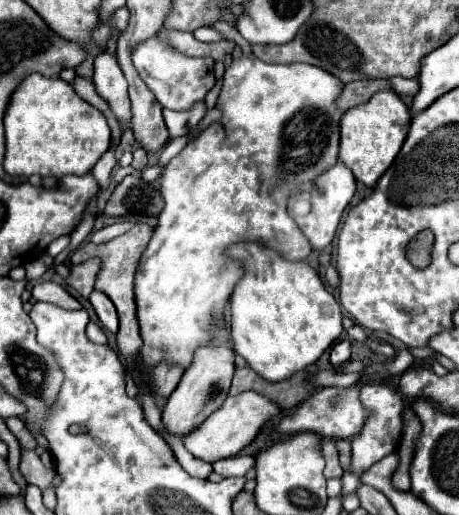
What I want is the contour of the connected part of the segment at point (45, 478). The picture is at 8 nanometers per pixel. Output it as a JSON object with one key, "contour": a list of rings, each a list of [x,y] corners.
{"contour":[[[24,451],[22,453],[22,459],[20,459],[20,473],[24,475],[24,479],[30,483],[30,485],[36,485],[40,491],[48,489],[54,481],[54,469],[48,469],[40,457],[32,451]]]}

